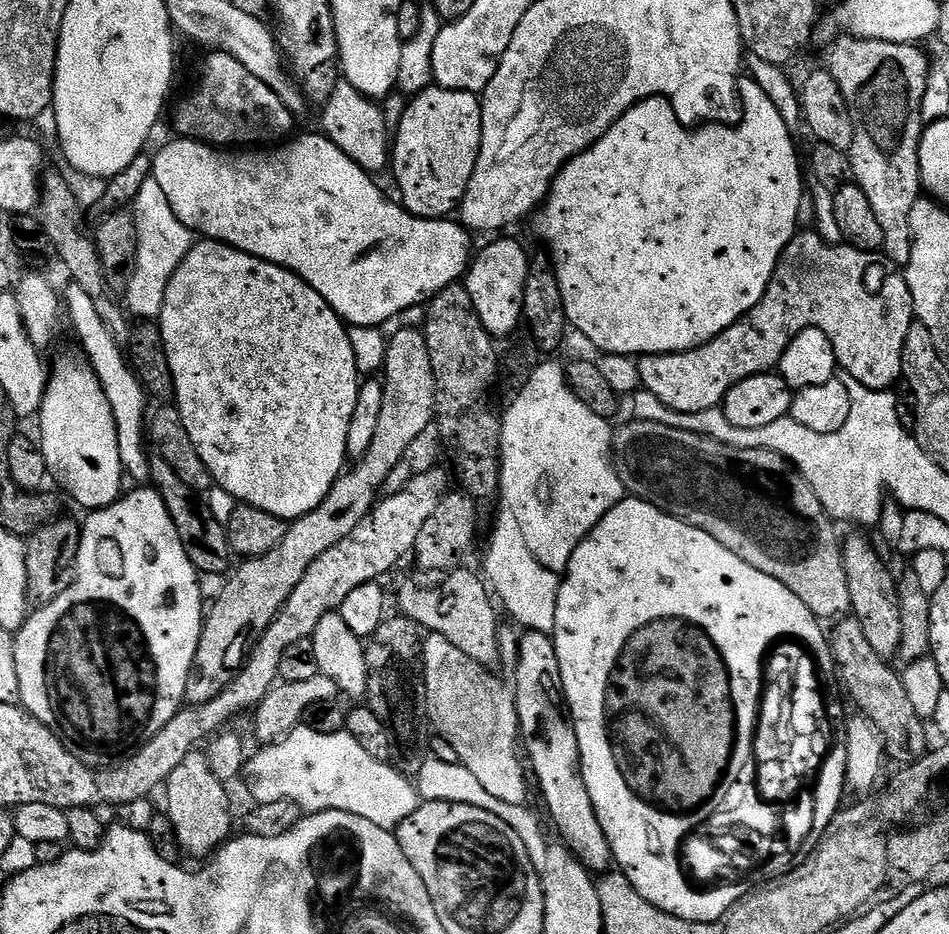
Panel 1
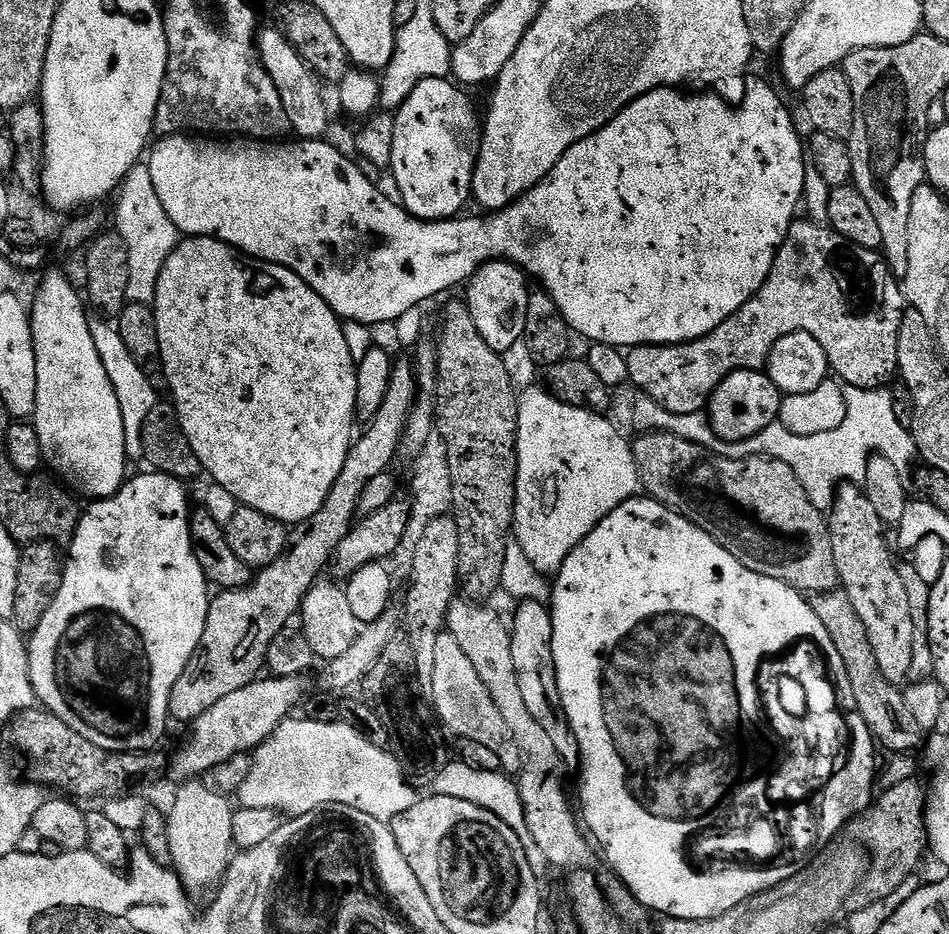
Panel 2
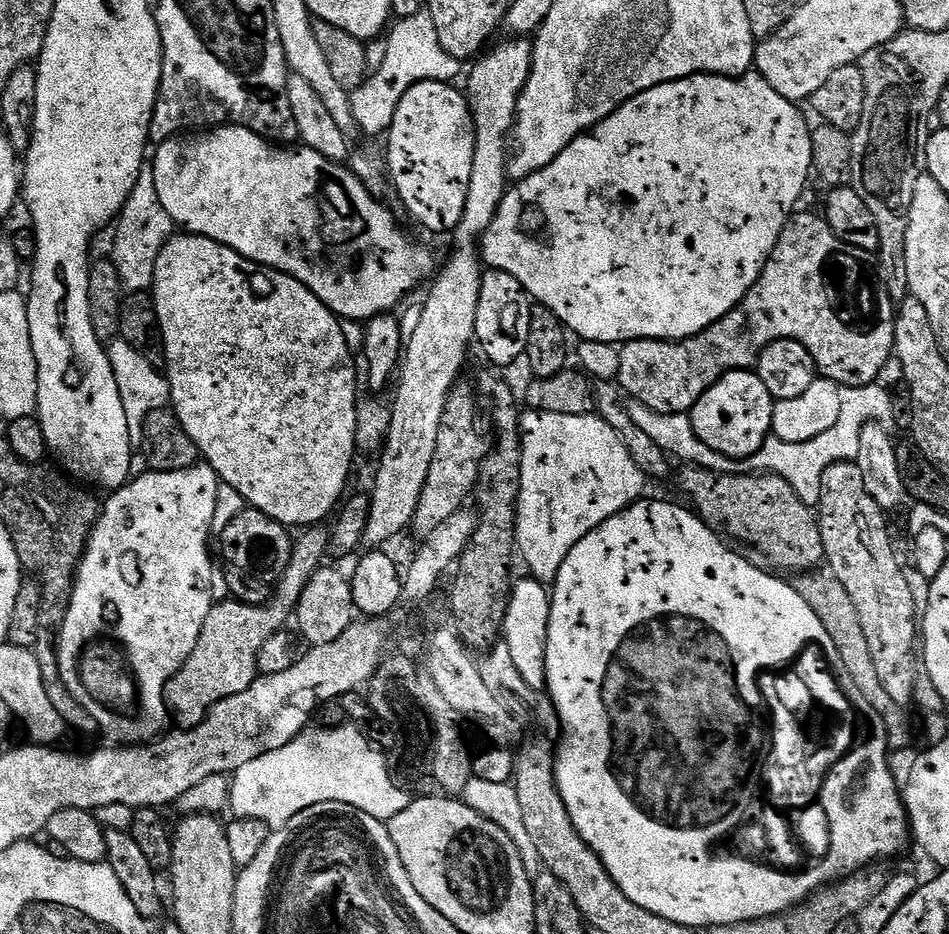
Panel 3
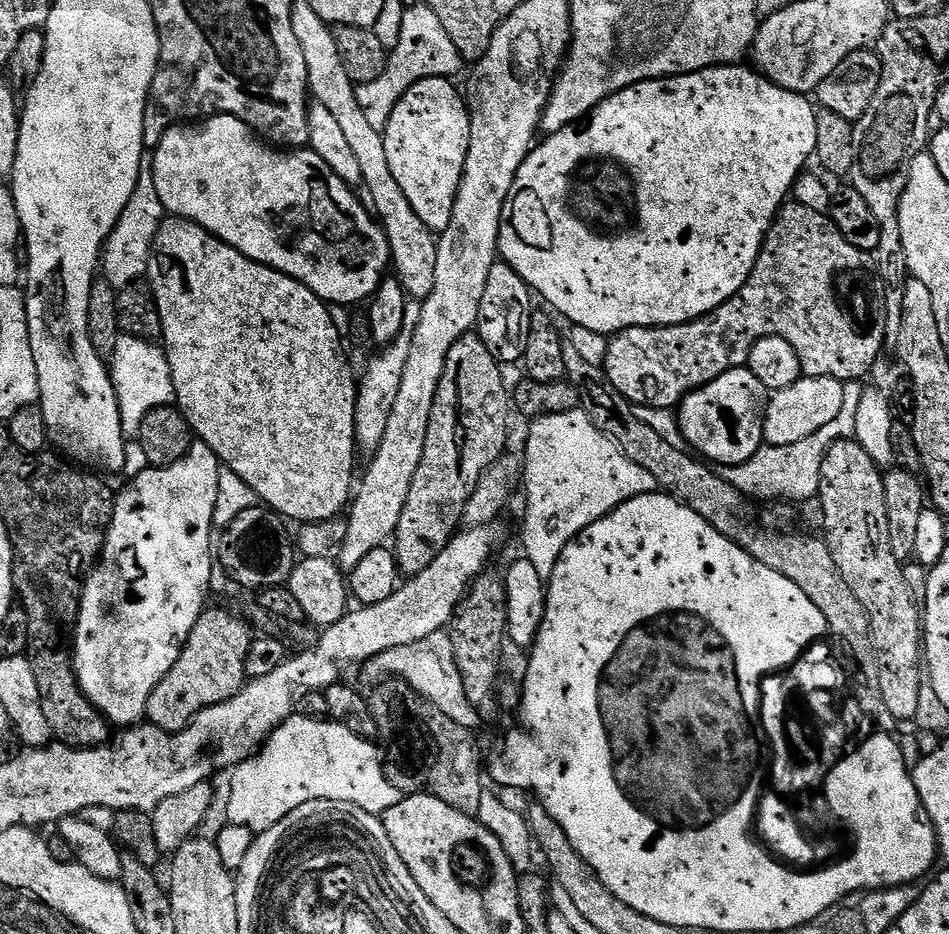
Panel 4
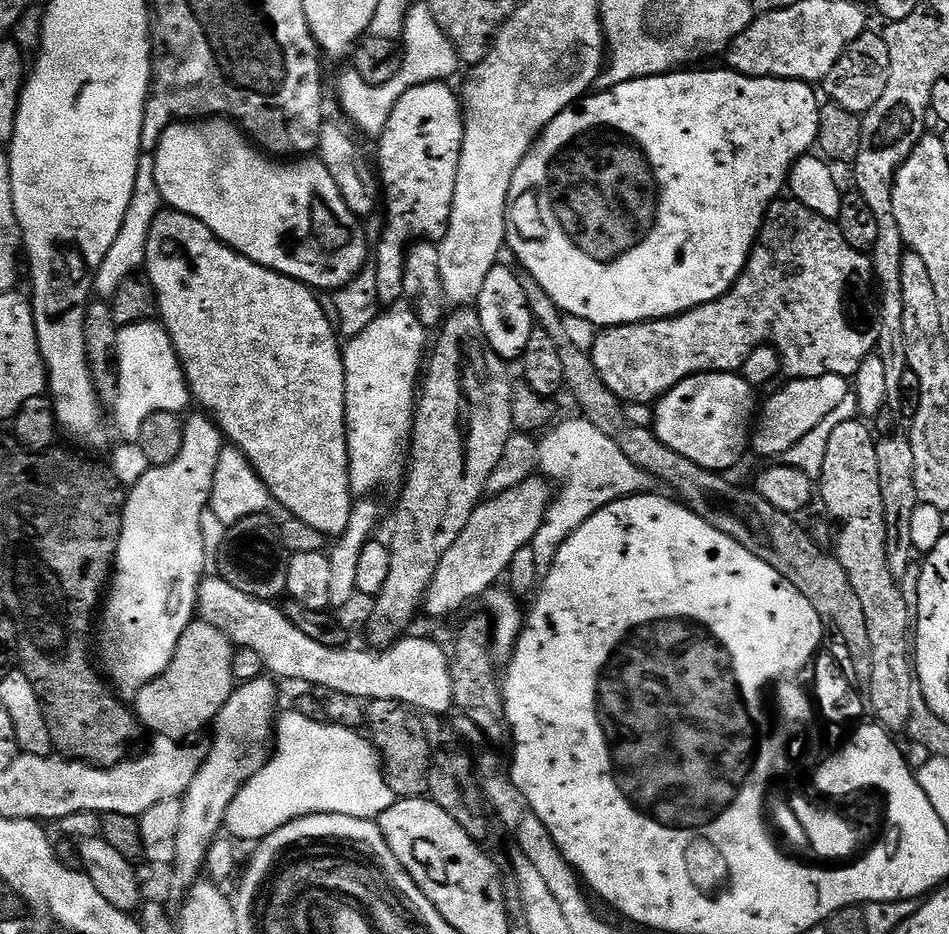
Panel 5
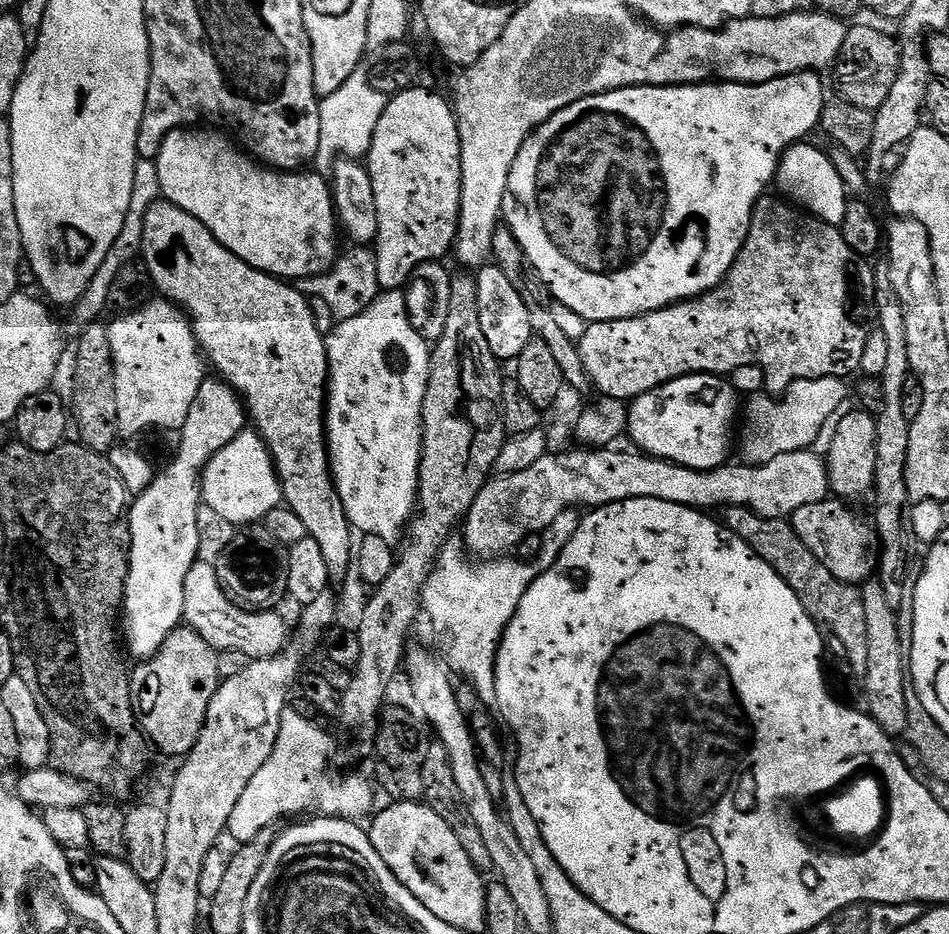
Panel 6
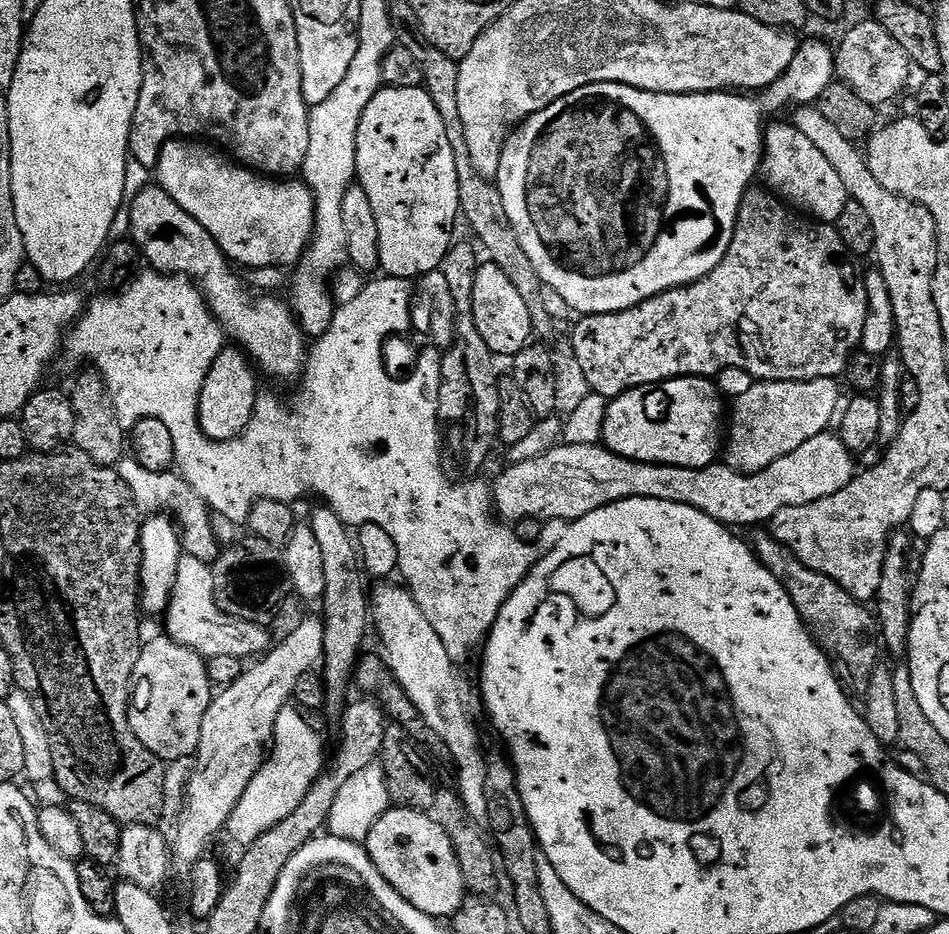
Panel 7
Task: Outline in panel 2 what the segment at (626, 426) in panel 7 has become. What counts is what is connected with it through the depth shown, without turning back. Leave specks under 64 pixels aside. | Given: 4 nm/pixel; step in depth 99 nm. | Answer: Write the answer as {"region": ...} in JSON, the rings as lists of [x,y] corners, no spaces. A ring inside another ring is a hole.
{"region":[[[745,370],[735,372],[724,379],[712,391],[712,399],[708,401],[706,415],[712,423],[714,434],[718,438],[730,442],[742,442],[754,438],[766,426],[777,423],[780,415],[781,392],[776,389],[767,371]]]}

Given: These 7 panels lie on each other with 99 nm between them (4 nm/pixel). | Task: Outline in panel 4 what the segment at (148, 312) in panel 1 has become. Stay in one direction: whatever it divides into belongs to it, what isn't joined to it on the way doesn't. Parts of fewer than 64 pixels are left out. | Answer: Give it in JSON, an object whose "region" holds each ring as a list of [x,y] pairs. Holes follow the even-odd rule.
{"region":[[[146,154],[140,163],[138,186],[134,186],[134,194],[126,210],[122,210],[122,218],[118,218],[114,230],[104,244],[102,272],[111,288],[119,290],[130,283],[143,281],[147,277],[152,243],[158,234],[161,222],[165,219],[166,213],[158,198],[158,190],[154,186],[152,157]]]}

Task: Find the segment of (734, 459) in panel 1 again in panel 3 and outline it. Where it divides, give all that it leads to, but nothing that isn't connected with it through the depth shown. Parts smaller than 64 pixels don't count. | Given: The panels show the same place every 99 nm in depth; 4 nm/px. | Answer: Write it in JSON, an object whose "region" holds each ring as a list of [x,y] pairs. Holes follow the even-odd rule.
{"region":[[[688,466],[680,476],[680,488],[692,496],[691,507],[733,552],[755,568],[773,574],[803,574],[824,560],[817,513],[803,504],[790,482],[771,474],[731,476]]]}

